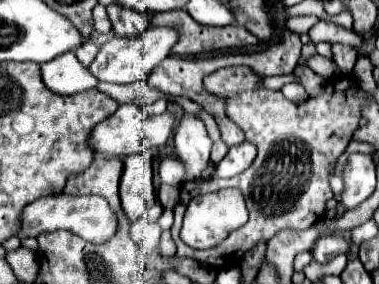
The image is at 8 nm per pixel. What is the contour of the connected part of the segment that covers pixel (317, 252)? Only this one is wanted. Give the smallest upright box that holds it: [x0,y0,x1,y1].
[312,234,350,262]

